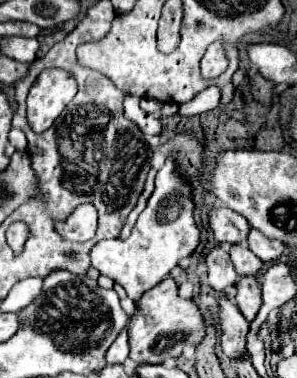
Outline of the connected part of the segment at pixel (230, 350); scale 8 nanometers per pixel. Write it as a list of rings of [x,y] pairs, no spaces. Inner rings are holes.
[[[227,296],[219,298],[219,322],[221,322],[223,352],[229,358],[241,358],[243,354],[247,354],[245,334],[249,330],[249,322]]]

